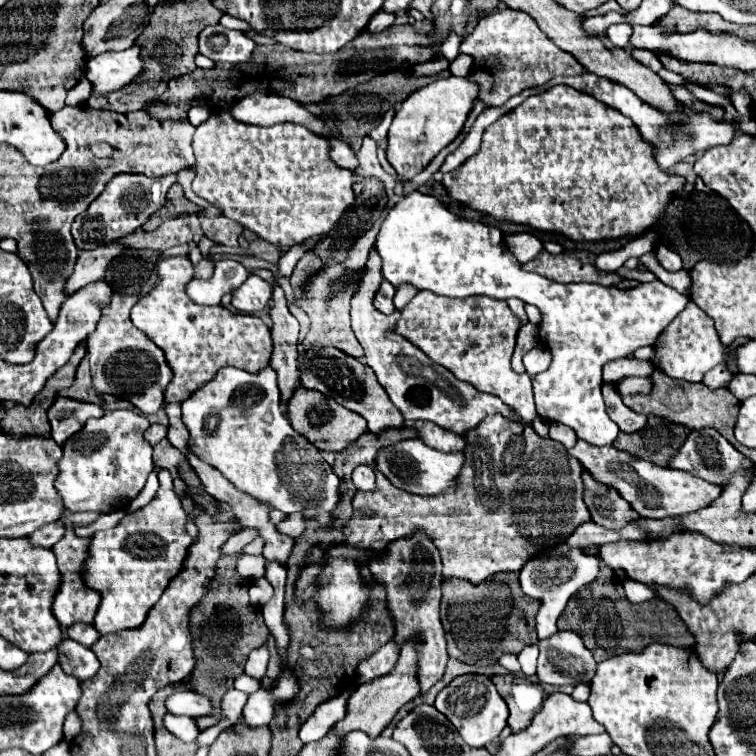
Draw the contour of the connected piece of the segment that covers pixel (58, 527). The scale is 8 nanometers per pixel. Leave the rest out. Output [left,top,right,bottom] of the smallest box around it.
[28,521,66,547]

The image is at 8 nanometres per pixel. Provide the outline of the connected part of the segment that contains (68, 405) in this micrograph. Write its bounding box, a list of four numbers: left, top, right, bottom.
[48,397,106,445]

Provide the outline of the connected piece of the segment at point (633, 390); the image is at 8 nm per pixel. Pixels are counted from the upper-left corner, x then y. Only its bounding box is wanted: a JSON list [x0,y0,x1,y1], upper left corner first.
[614,377,652,395]

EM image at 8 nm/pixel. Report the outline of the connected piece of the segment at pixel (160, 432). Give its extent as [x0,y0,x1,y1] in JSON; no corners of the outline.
[144,425,166,443]

